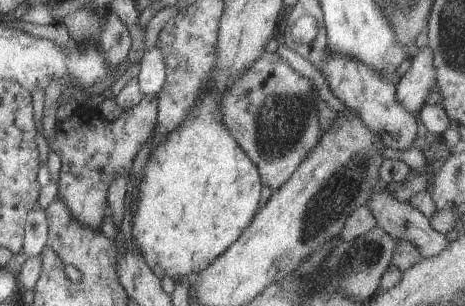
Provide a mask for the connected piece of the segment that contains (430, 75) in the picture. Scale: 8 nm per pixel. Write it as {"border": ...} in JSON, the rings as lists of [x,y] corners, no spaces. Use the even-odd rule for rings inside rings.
{"border":[[[429,47],[420,48],[411,62],[411,68],[396,85],[396,97],[401,106],[417,115],[426,105],[426,96],[436,91],[432,50]]]}

